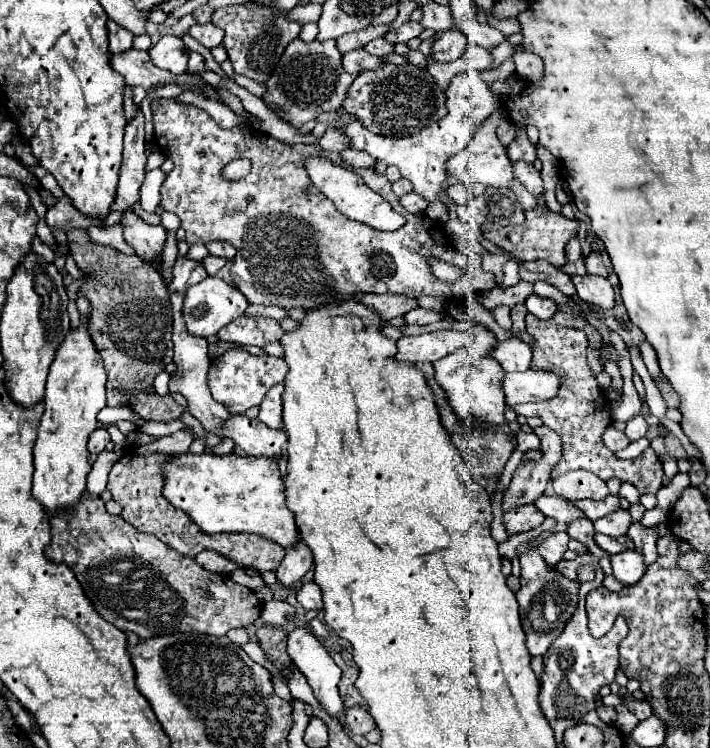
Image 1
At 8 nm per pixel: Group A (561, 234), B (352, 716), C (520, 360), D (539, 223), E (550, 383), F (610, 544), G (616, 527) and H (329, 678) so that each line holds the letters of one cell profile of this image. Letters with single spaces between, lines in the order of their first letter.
A D
B
C
E
F
G
H

